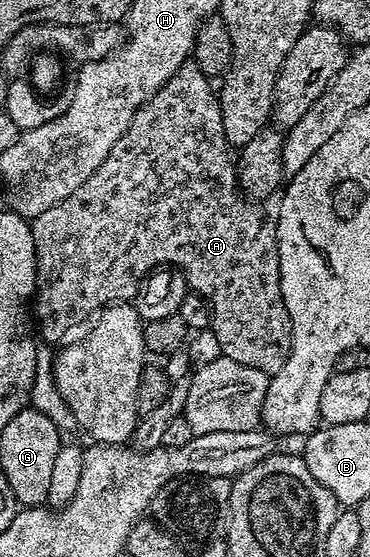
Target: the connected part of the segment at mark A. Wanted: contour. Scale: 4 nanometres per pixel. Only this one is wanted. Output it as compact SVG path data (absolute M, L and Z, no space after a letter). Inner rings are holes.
M192 60L185 62L170 76L170 80L166 80L166 84L162 84L162 88L158 88L158 92L154 92L150 101L141 104L136 115L130 120L126 132L122 132L118 144L114 144L114 148L110 148L110 156L106 156L106 160L102 160L102 164L98 164L96 171L82 184L82 188L74 188L74 192L70 192L70 196L66 196L66 200L58 200L58 204L54 204L54 208L46 208L46 212L31 219L30 225L36 249L34 322L38 327L41 339L44 337L48 342L63 343L69 337L67 334L75 326L82 325L84 321L87 323L104 307L131 303L135 299L136 290L142 279L156 267L174 266L183 272L184 279L188 281L189 291L200 294L208 301L208 307L212 313L210 329L218 340L218 348L223 357L238 360L238 364L246 364L246 368L258 368L258 372L269 376L276 374L278 368L282 368L282 364L286 364L286 356L290 356L292 347L292 325L290 324L290 312L286 312L286 304L282 296L280 253L278 252L276 228L270 218L268 222L267 216L256 207L259 205L255 201L243 197L240 193L240 183L236 180L236 163L233 155L228 155L230 147L222 128L220 99L211 84L213 83L210 78L196 66L196 63Z

